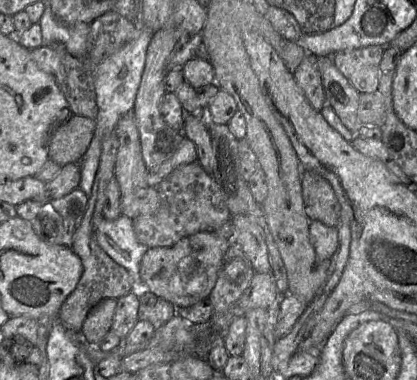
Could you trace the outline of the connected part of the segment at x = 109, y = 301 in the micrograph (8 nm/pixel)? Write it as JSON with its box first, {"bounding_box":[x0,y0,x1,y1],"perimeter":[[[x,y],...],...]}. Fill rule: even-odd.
{"bounding_box":[81,298,117,344],"perimeter":[[[106,298],[91,308],[85,318],[81,333],[90,343],[99,344],[112,328],[117,308],[116,298]]]}

